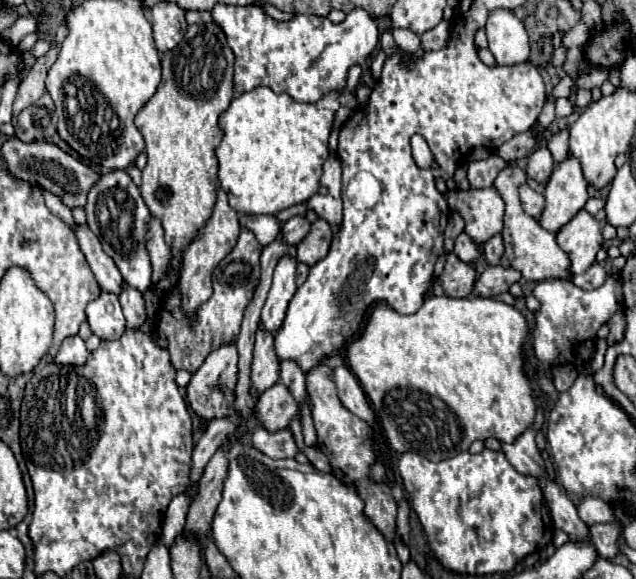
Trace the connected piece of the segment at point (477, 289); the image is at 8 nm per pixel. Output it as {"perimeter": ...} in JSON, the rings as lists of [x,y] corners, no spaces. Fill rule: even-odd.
{"perimeter":[[[490,267],[486,269],[476,285],[474,285],[474,295],[476,297],[494,297],[500,293],[506,293],[512,283],[516,283],[522,275],[516,269],[504,269],[504,267]]]}

